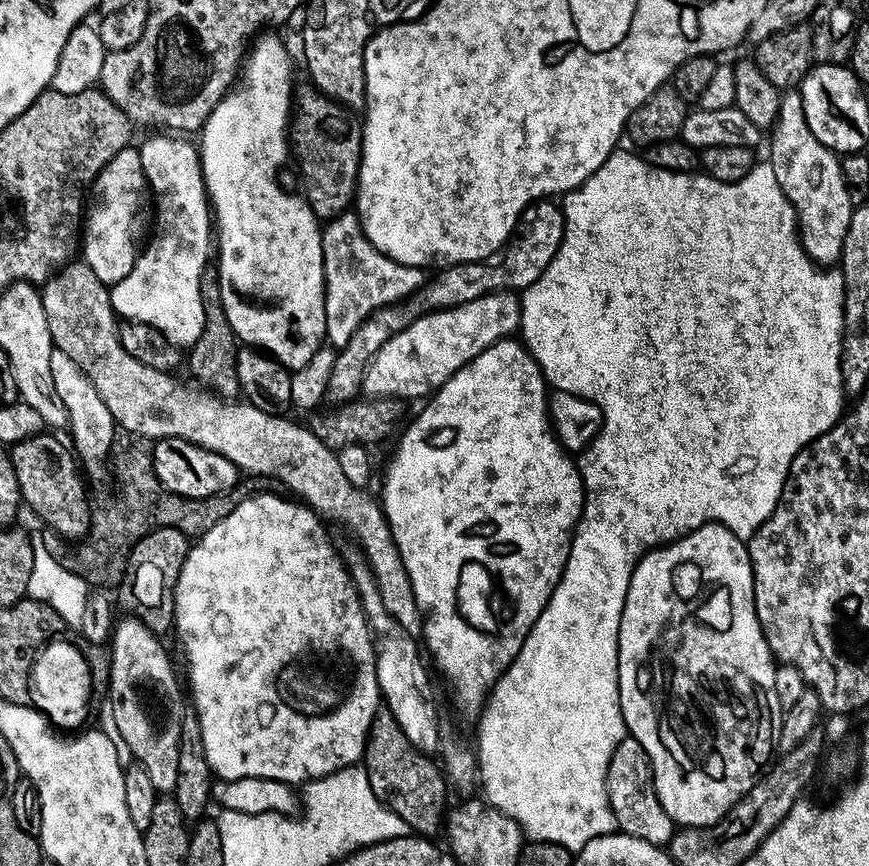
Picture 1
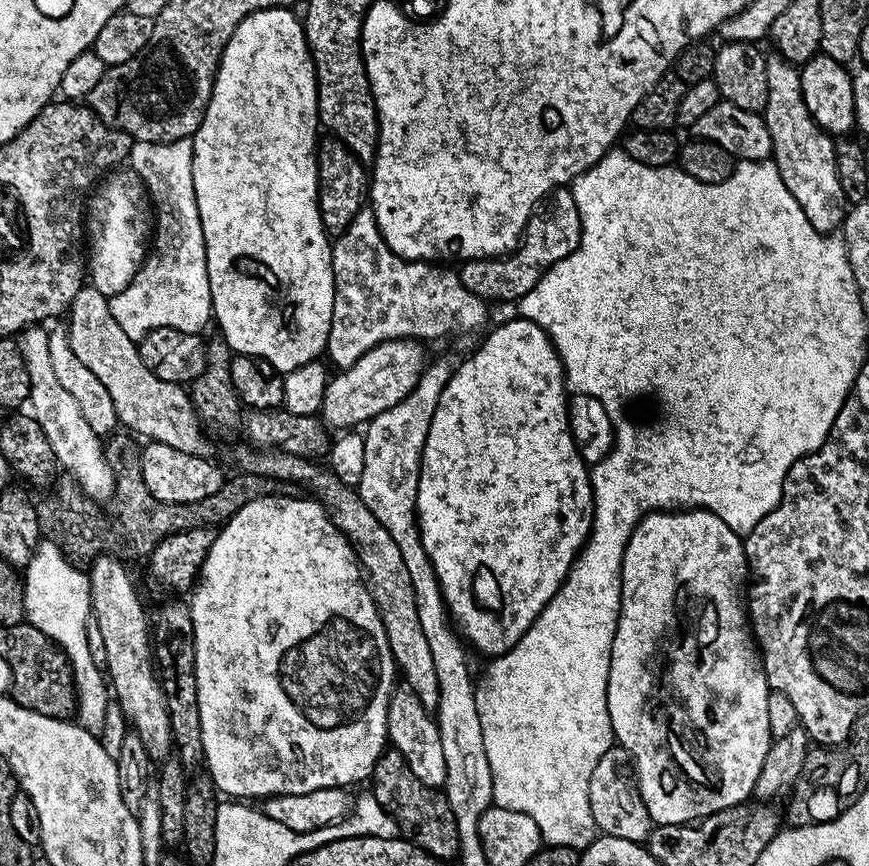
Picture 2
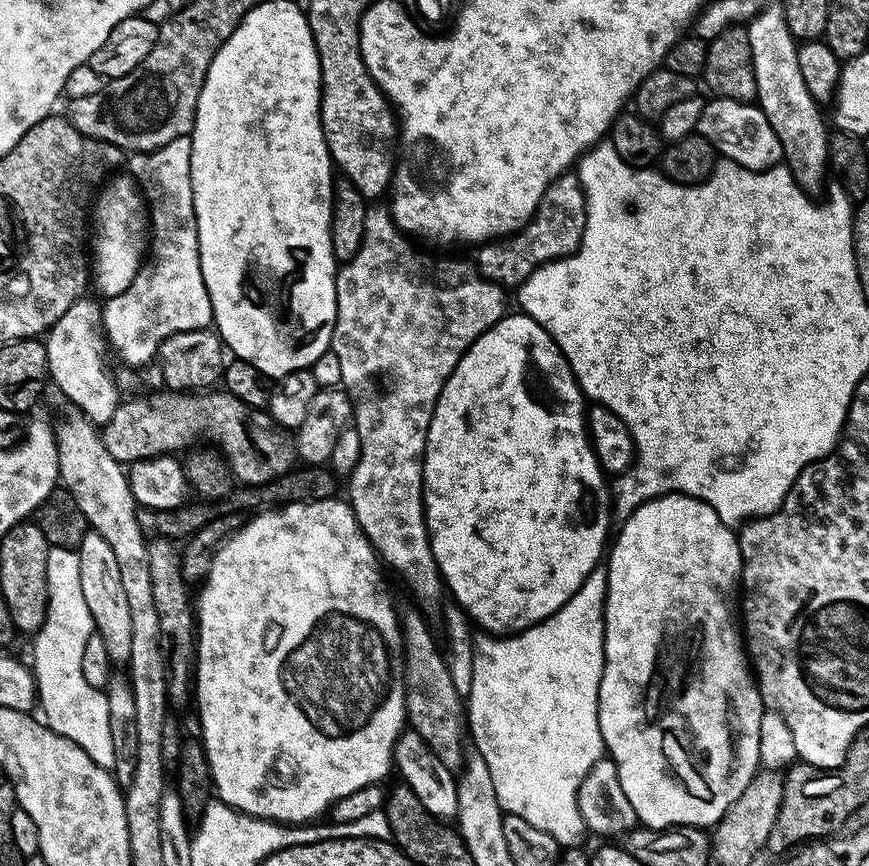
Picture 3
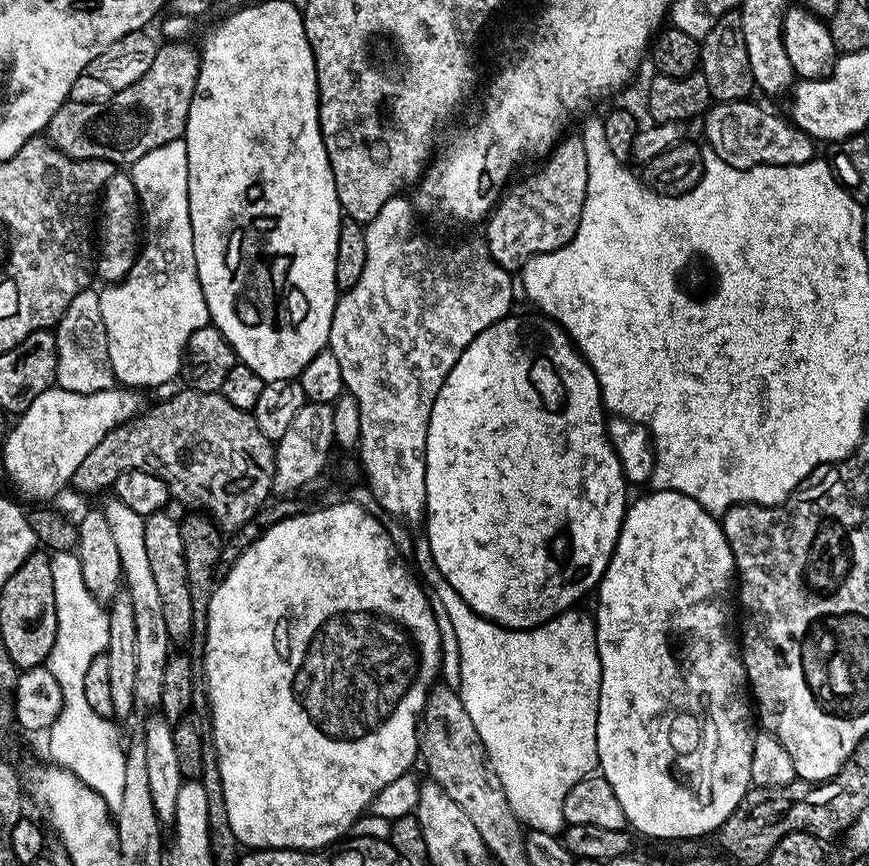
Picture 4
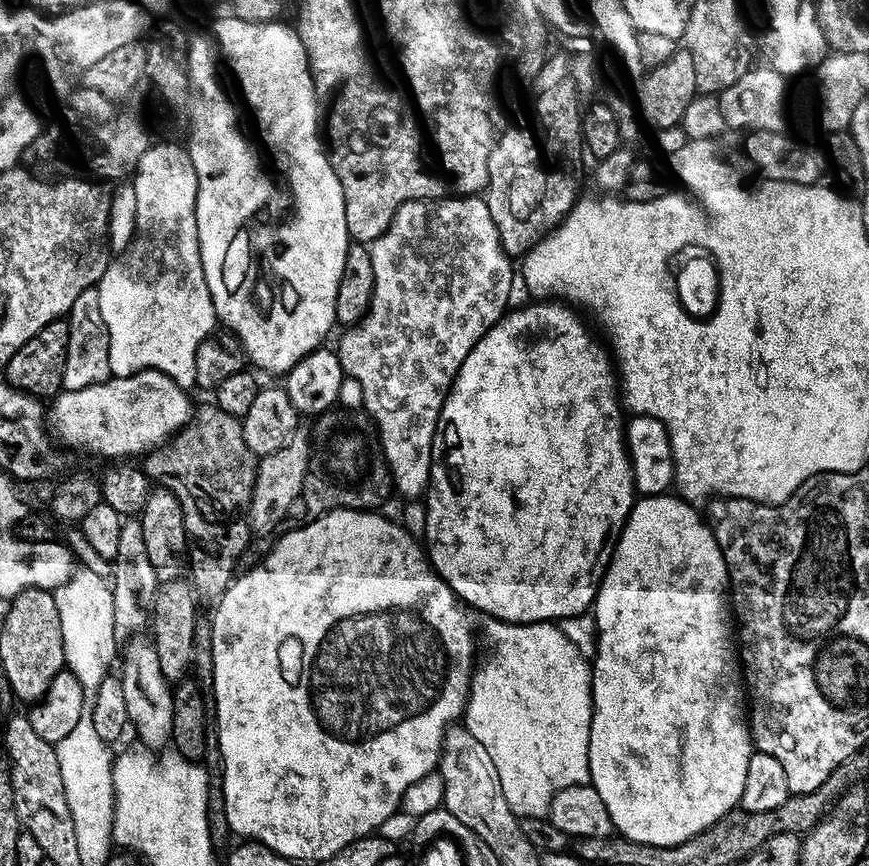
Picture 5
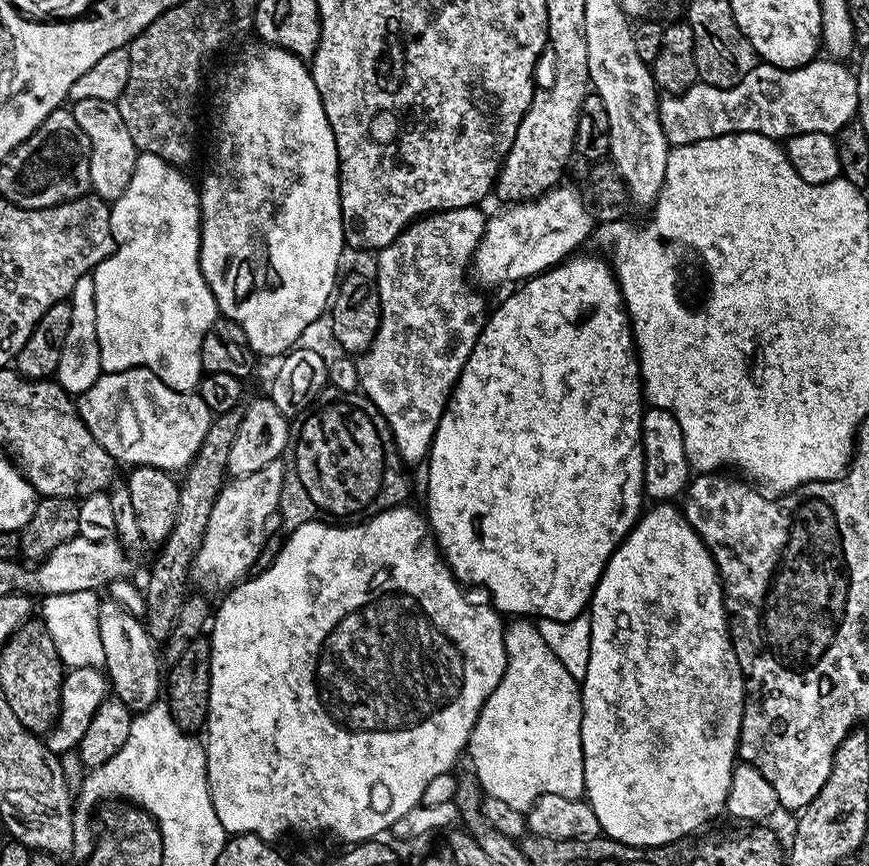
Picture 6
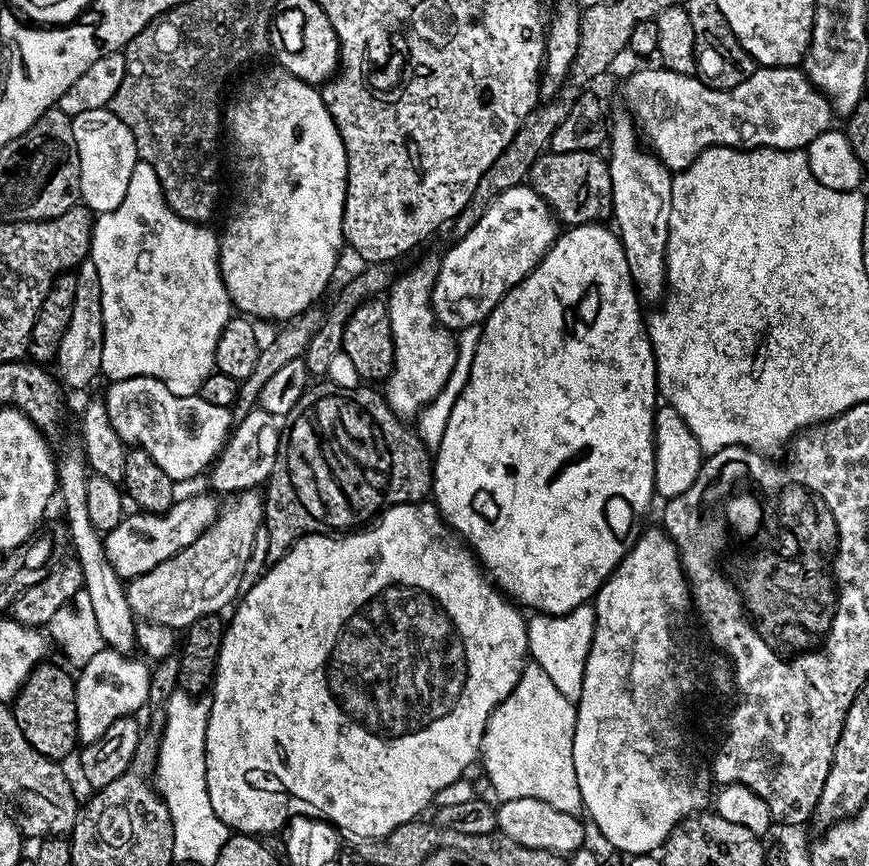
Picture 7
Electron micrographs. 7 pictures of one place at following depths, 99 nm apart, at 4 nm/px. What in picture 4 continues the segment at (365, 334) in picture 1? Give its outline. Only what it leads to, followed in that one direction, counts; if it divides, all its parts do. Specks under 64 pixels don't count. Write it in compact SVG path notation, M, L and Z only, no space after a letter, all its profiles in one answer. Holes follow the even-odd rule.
M568 139L557 143L537 172L530 173L525 180L517 179L496 201L494 211L486 221L488 229L483 239L488 245L488 253L509 274L519 273L531 256L558 250L578 234L578 222L586 202L586 150L583 139Z

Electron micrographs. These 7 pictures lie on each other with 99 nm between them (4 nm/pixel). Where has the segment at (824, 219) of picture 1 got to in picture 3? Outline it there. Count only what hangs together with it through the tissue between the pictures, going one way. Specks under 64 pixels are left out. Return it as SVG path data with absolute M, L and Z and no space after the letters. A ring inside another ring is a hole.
M769 2L753 20L748 21L746 27L754 62L755 103L766 114L766 122L774 126L774 134L778 134L778 142L782 142L783 163L792 171L792 177L805 192L816 194L824 184L824 175L827 177L830 172L830 128L820 117L818 102L810 90L806 90L802 69L798 67L798 41L790 34L790 26L786 26L784 11L778 2Z

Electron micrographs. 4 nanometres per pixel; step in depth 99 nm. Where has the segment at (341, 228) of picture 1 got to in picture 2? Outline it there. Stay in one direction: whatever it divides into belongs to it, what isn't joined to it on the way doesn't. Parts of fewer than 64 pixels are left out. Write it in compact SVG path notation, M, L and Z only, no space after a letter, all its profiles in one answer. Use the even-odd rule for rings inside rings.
M365 206L354 214L354 222L346 226L340 236L331 241L332 273L334 274L334 314L330 318L330 334L326 356L329 356L343 370L354 366L366 350L387 340L414 339L421 342L444 340L455 332L472 332L484 324L489 305L478 294L470 294L460 281L459 271L448 266L433 266L422 260L404 260L386 242L376 225L371 207Z

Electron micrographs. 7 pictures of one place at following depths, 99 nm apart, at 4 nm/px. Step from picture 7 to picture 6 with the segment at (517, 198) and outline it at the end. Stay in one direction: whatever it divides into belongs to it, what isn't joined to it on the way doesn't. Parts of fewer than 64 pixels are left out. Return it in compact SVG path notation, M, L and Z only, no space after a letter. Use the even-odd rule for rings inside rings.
M557 186L551 188L544 195L534 200L526 200L519 204L505 207L505 212L500 212L496 217L489 219L484 225L484 236L476 248L470 261L471 275L476 275L480 284L508 284L511 280L523 282L531 277L539 276L547 272L549 268L569 259L577 251L576 248L587 236L591 237L594 232L592 224L593 209L584 201L584 196L576 188L564 188Z

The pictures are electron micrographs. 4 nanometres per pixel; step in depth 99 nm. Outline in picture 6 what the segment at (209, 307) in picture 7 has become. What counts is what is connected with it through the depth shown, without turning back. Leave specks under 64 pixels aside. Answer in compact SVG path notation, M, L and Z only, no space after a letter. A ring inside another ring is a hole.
M139 153L136 157L134 174L130 174L130 186L111 205L110 226L112 237L116 239L116 249L106 257L97 268L92 269L90 275L94 278L94 314L98 314L98 350L100 351L100 366L104 372L121 372L131 368L149 368L166 386L176 392L196 392L202 379L200 366L200 351L202 338L206 338L206 330L214 326L218 318L216 299L206 282L200 269L200 193L195 183L191 184L183 176L177 165L158 158L158 154Z

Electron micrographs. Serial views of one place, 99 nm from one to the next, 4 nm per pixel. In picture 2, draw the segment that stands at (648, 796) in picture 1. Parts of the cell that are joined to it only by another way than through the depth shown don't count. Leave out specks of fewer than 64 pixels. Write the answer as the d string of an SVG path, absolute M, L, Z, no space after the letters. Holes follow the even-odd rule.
M614 746L598 758L594 774L590 774L590 814L594 814L597 829L605 836L626 838L644 844L653 830L652 819L642 802L639 791L630 779L630 757L625 748Z

